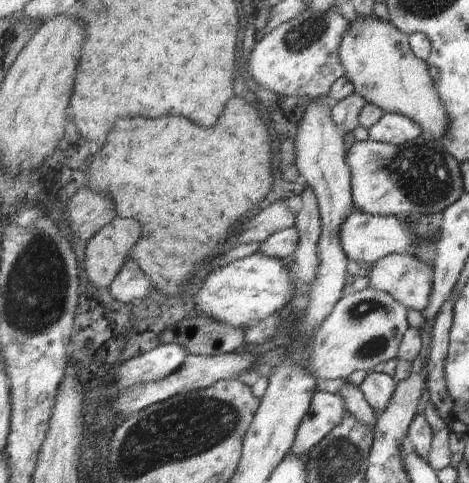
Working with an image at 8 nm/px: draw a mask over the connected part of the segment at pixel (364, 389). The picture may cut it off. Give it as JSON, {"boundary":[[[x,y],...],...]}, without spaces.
{"boundary":[[[367,372],[366,377],[358,385],[369,407],[377,409],[379,413],[387,405],[396,382],[392,376],[380,372]]]}

